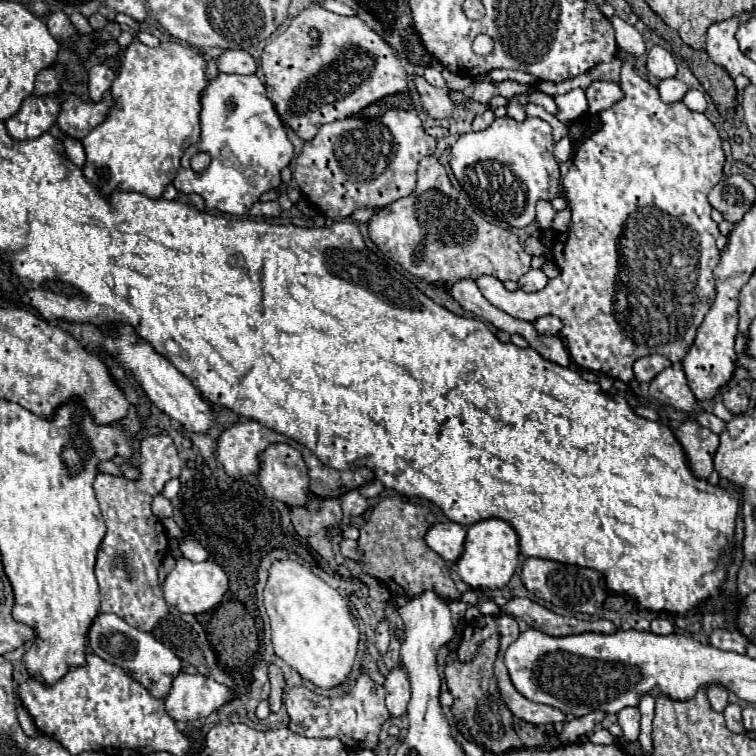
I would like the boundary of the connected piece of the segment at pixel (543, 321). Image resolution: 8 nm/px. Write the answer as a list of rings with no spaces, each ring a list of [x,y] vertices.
[[[545,315],[545,317],[539,317],[535,323],[535,329],[541,333],[541,335],[547,335],[547,337],[553,337],[559,333],[559,329],[563,327],[563,323],[555,317],[555,315]]]

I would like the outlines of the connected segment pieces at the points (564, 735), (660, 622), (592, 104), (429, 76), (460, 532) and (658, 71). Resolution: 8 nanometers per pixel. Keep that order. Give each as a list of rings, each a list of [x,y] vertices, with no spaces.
[[[593,711],[593,713],[589,713],[589,715],[575,717],[573,721],[565,723],[563,731],[559,734],[562,744],[567,745],[577,742],[579,736],[589,733],[589,731],[595,727],[595,723],[601,723],[603,717],[605,717],[605,713]]]
[[[657,617],[657,619],[651,621],[651,631],[657,633],[657,635],[671,635],[673,633],[673,625],[667,619]]]
[[[593,81],[587,89],[587,101],[589,101],[589,113],[601,113],[609,109],[613,103],[617,103],[623,97],[623,91],[617,83],[607,81]]]
[[[427,65],[427,67],[425,67],[423,77],[429,81],[431,85],[435,85],[435,87],[443,87],[443,85],[445,85],[445,79],[443,79],[441,71],[437,71],[433,65]]]
[[[435,523],[427,535],[425,541],[427,545],[445,561],[455,563],[465,549],[465,535],[467,529],[459,523]]]
[[[653,45],[653,49],[647,53],[647,71],[659,79],[667,79],[675,77],[677,67],[667,49],[663,49],[661,45]]]

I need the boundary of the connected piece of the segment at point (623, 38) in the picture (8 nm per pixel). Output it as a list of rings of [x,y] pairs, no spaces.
[[[617,15],[611,17],[611,21],[613,21],[619,51],[625,55],[633,55],[633,59],[639,59],[645,53],[645,43],[641,33],[635,27],[627,25],[623,19],[619,19]]]

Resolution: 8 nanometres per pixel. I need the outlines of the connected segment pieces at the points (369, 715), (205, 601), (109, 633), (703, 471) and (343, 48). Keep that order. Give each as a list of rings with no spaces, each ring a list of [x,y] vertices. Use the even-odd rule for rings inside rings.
[[[361,669],[355,685],[343,697],[329,699],[317,695],[307,687],[291,687],[285,695],[285,707],[289,715],[289,729],[305,737],[337,737],[349,751],[375,749],[379,743],[379,731],[385,721],[391,719],[385,709],[383,685],[375,685]]]
[[[185,557],[177,559],[173,571],[165,577],[165,583],[163,583],[163,595],[165,595],[165,601],[179,609],[182,614],[197,615],[205,613],[205,611],[211,611],[215,609],[217,605],[221,605],[225,593],[227,593],[227,575],[225,571],[213,563],[213,561],[203,561],[203,563],[193,563]]]
[[[99,613],[93,619],[93,623],[87,631],[87,641],[95,655],[99,655],[101,659],[115,663],[121,669],[125,669],[127,673],[131,673],[143,687],[149,689],[149,693],[153,697],[165,697],[173,677],[181,671],[181,661],[173,655],[171,649],[167,649],[163,643],[159,643],[153,635],[139,631],[137,627],[131,627],[129,623],[125,623],[121,617],[113,615],[113,613]]]
[[[697,421],[681,423],[675,435],[687,453],[691,471],[697,477],[707,479],[713,471],[713,455],[719,445],[719,435],[701,427]]]
[[[319,5],[303,9],[291,23],[287,31],[275,37],[263,51],[261,67],[265,71],[265,85],[269,85],[269,99],[273,101],[281,121],[289,125],[301,139],[309,141],[315,137],[317,129],[325,123],[333,123],[351,115],[357,115],[367,105],[395,93],[403,93],[409,89],[407,71],[403,59],[397,51],[383,41],[373,29],[369,29],[359,17],[343,17],[335,15]],[[309,29],[321,31],[321,41],[313,43],[309,37]]]

